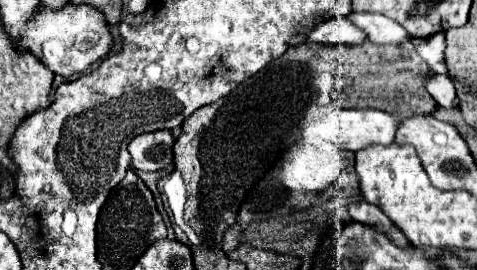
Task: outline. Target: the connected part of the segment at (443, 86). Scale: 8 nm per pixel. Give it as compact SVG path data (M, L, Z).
M427 72L425 74L425 88L427 92L437 100L439 106L443 108L453 108L453 100L455 100L455 86L453 80L447 74L433 74Z

